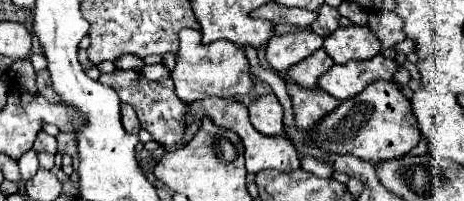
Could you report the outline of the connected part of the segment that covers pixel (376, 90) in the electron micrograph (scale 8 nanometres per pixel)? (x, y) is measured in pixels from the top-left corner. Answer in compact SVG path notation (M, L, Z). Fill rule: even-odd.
M373 82L359 96L341 102L337 110L319 122L309 136L331 154L355 154L371 164L405 156L421 140L421 130L413 118L411 102L395 82Z

